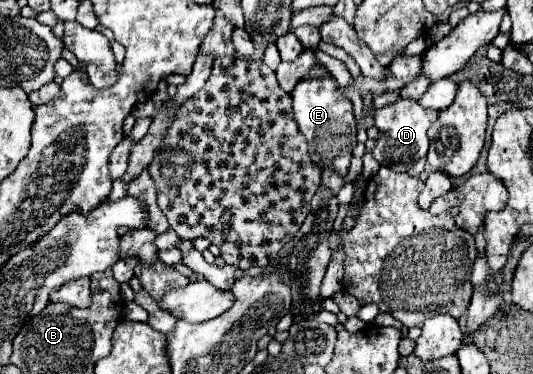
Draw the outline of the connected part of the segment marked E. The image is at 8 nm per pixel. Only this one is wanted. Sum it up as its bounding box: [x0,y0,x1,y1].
[291,69,357,177]

